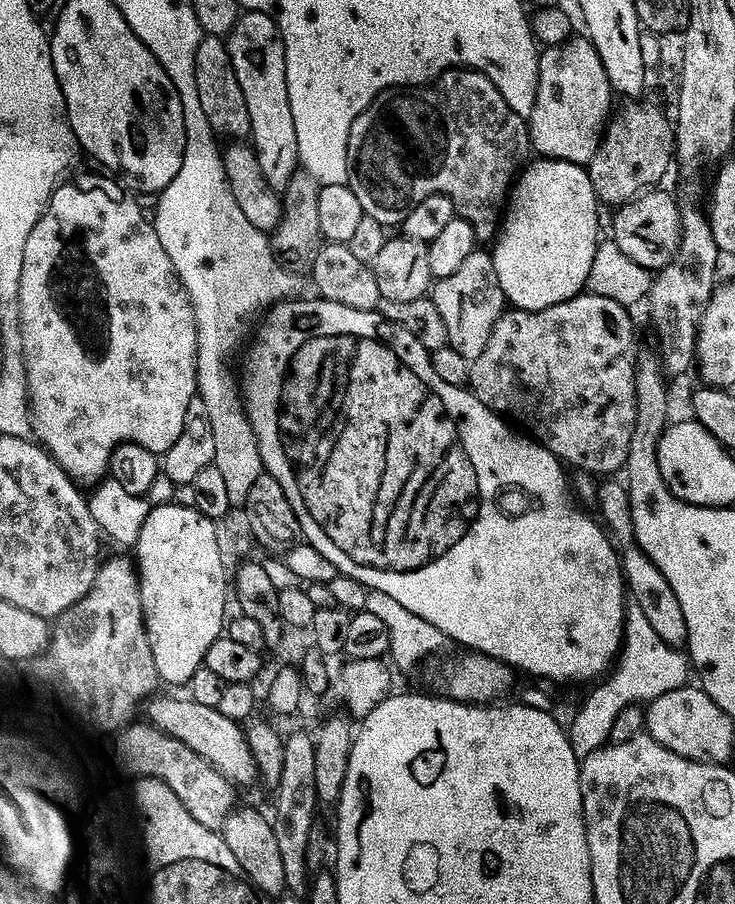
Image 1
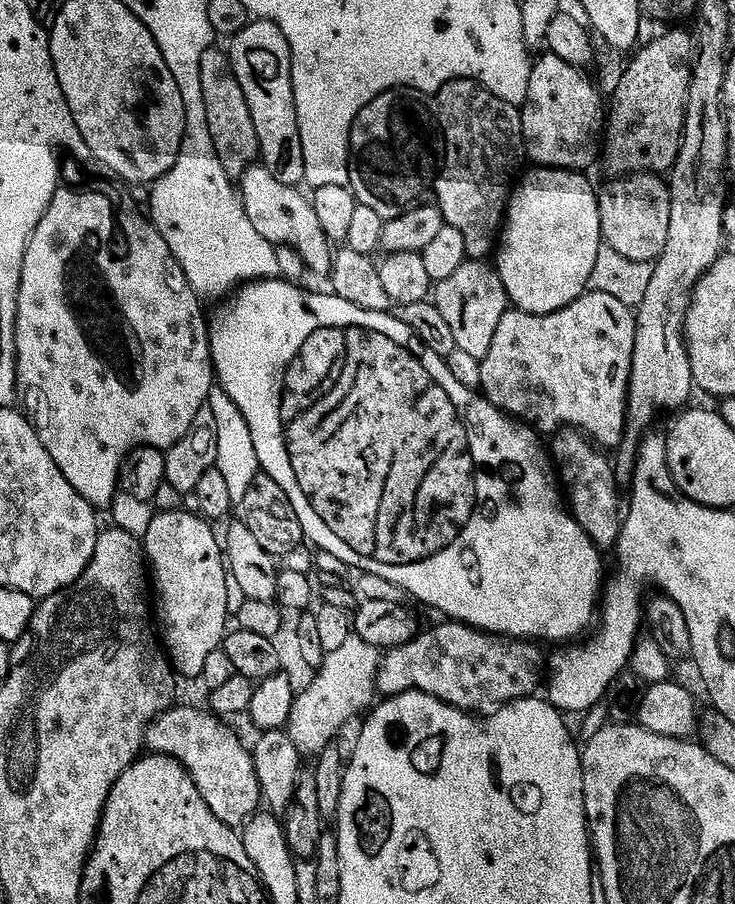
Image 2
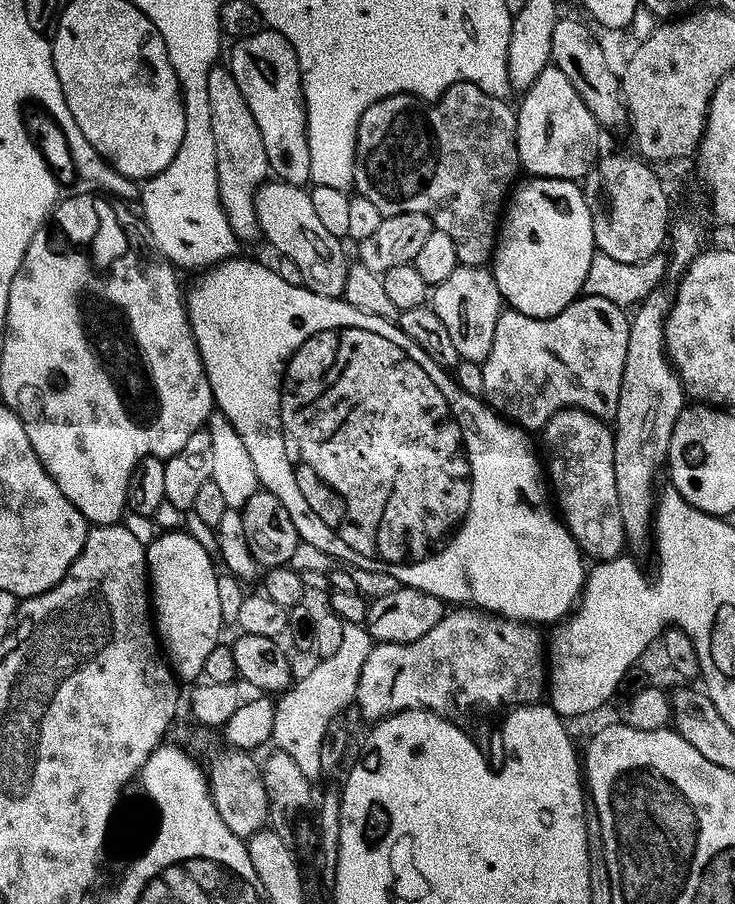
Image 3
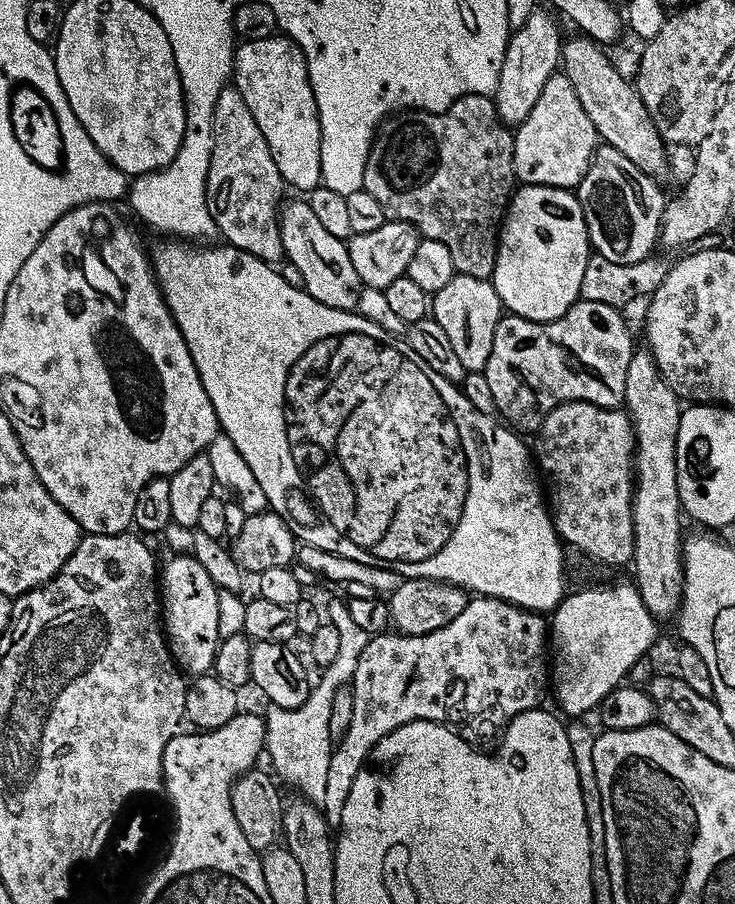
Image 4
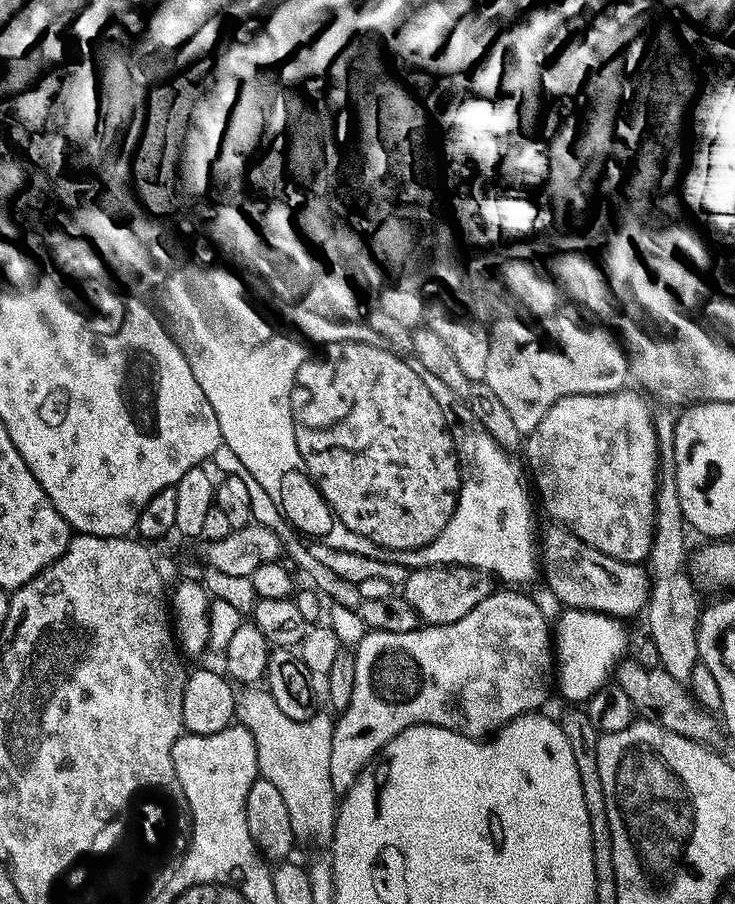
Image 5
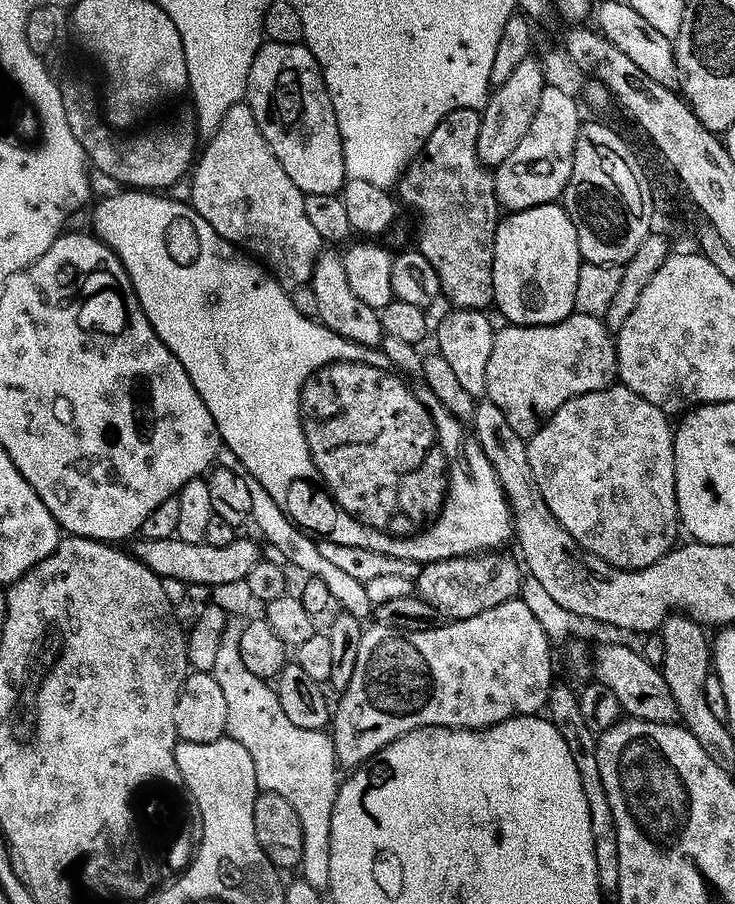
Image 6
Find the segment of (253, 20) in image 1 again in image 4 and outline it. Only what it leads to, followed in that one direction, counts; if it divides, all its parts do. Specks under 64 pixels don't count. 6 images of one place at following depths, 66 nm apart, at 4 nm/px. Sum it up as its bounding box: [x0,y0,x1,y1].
[234,34,321,190]

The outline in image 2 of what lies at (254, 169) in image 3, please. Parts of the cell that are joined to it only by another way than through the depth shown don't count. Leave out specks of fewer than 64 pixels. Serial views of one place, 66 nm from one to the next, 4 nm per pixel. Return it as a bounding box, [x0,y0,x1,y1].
[202,46,260,178]

